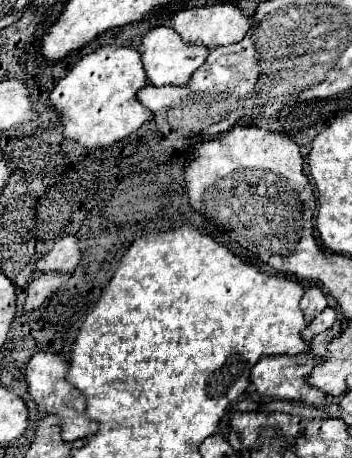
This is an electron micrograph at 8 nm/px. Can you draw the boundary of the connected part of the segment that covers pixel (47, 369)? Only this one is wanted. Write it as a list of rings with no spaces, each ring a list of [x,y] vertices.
[[[41,351],[31,357],[25,369],[25,381],[27,381],[27,391],[31,399],[37,403],[39,415],[57,415],[61,419],[61,437],[63,441],[75,441],[79,437],[87,437],[97,431],[97,425],[85,417],[85,397],[71,387],[65,381],[65,373],[69,369],[69,363],[63,361],[59,355]]]

